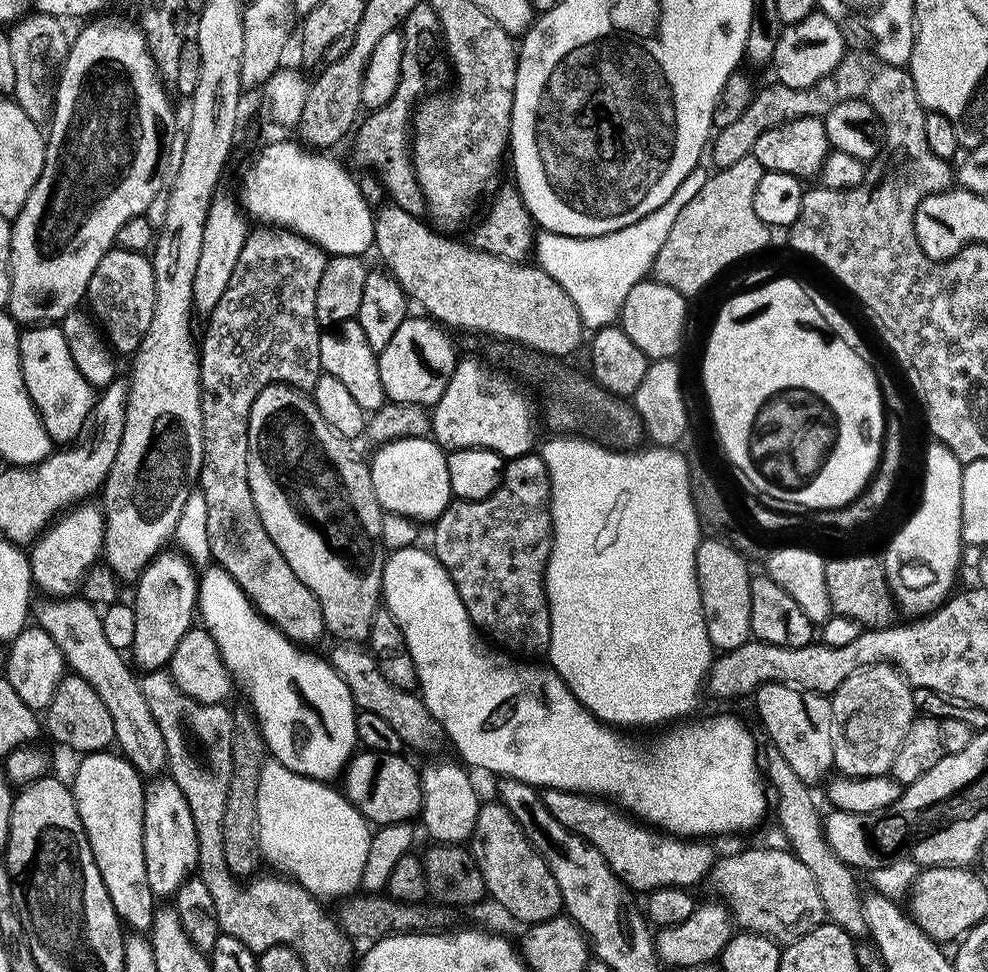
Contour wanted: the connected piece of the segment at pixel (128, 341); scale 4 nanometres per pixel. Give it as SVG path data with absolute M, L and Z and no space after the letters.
M113 246L98 262L98 270L88 283L86 304L92 307L91 315L102 329L107 343L117 352L135 353L146 330L150 330L150 318L154 318L156 279L151 259L143 252L130 252Z

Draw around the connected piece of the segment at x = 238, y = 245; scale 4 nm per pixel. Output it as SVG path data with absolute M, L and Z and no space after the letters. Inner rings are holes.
M213 199L208 210L208 221L202 234L202 254L198 254L198 270L194 270L192 307L201 314L212 312L226 286L230 286L230 274L234 274L234 266L238 266L238 254L242 254L242 246L248 240L250 231L250 226L244 222L245 213L238 207L237 201L220 199Z

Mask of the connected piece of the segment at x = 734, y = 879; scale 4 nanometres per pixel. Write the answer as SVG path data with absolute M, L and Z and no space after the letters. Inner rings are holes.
M752 848L733 856L721 855L712 866L710 881L737 929L757 932L787 946L825 923L826 917L814 874L792 851L781 848Z

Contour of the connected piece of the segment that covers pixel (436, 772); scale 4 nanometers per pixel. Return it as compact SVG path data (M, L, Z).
M432 758L428 765L425 768L421 767L419 769L420 774L420 785L422 786L422 807L420 807L419 819L421 821L424 820L424 828L428 831L429 841L439 842L442 844L458 844L463 845L465 842L471 841L472 831L474 830L474 822L478 822L478 810L480 809L480 805L482 803L482 797L476 793L476 788L472 785L472 780L468 775L470 775L469 769L465 767L463 763L457 762L455 759L452 760L436 760L440 758Z

